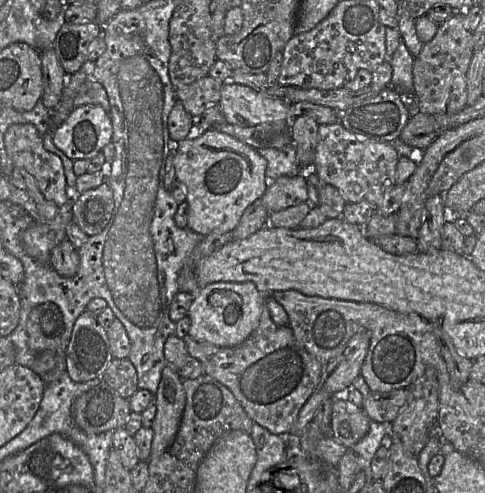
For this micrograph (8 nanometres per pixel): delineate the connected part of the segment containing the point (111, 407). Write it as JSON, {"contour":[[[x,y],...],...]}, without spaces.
{"contour":[[[102,380],[99,384],[77,397],[72,406],[72,416],[76,425],[91,434],[124,427],[130,412],[129,400],[119,396]]]}

